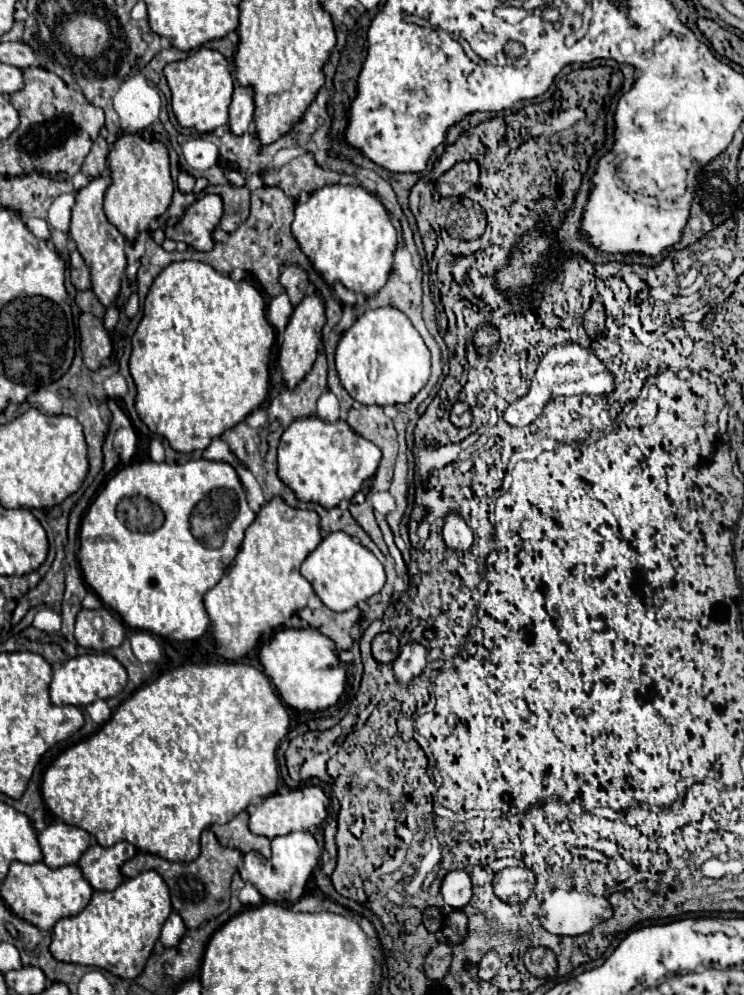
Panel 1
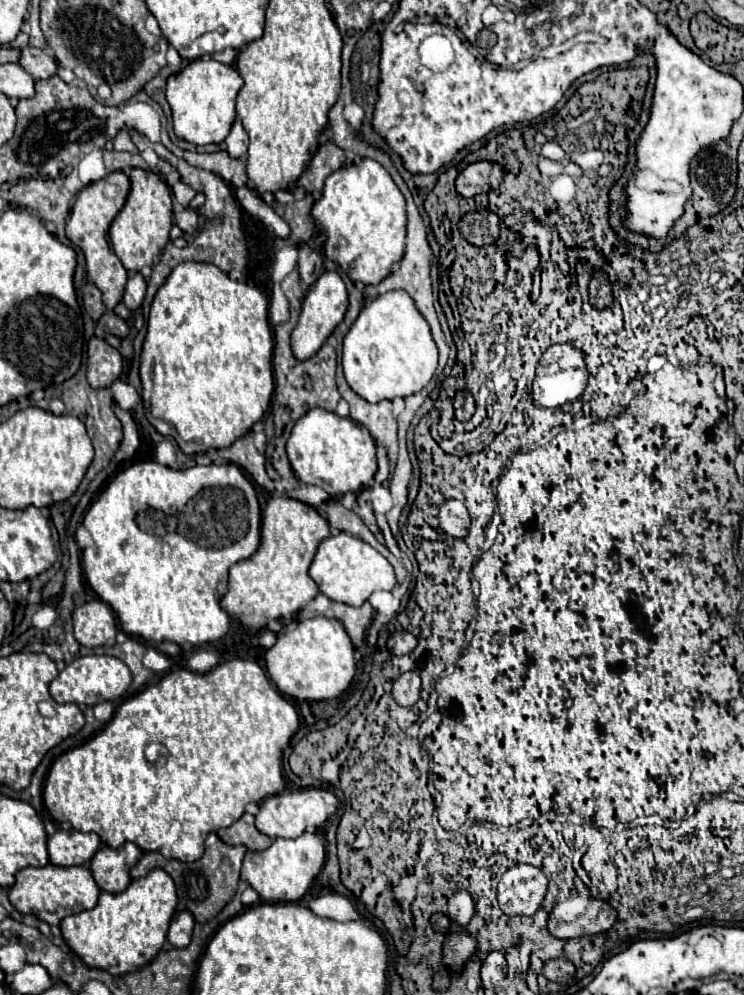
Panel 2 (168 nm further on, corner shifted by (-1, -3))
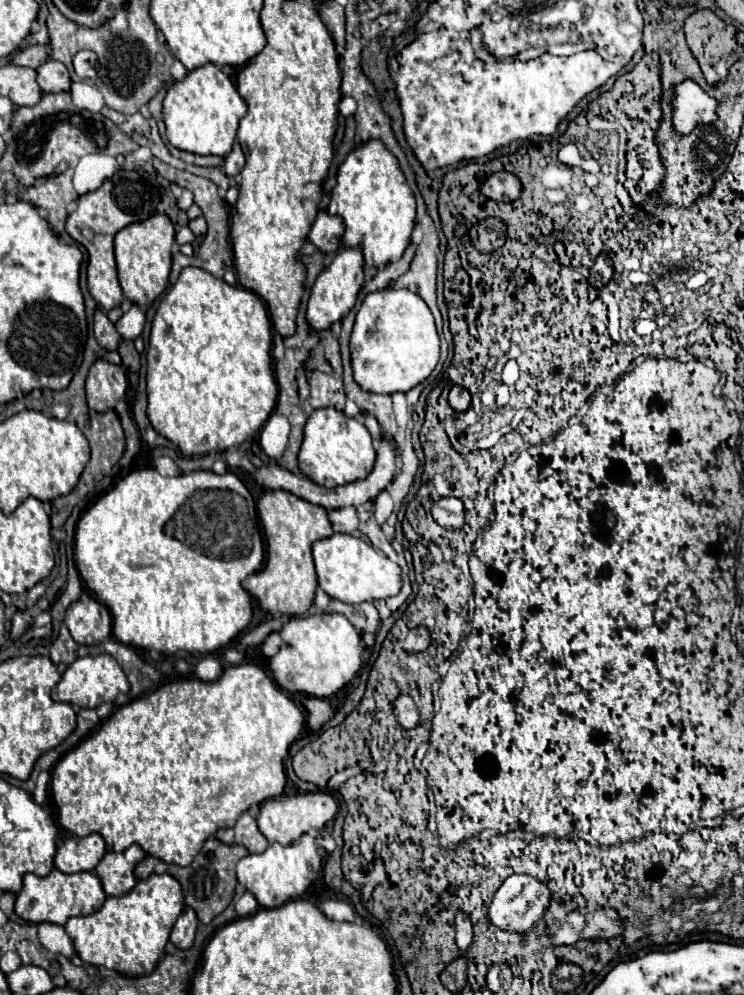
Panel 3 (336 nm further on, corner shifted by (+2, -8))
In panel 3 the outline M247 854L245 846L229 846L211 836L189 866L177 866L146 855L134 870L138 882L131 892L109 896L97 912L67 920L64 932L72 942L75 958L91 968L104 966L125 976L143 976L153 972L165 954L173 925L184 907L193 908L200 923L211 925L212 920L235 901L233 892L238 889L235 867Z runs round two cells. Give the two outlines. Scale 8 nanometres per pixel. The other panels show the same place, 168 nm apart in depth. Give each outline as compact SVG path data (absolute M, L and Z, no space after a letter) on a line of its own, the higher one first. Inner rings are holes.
M211 836L201 847L201 853L198 853L189 866L177 866L177 864L163 862L156 856L146 855L144 860L138 862L134 875L137 881L144 880L153 873L166 873L173 876L181 885L184 907L193 908L200 923L211 925L212 920L235 901L236 894L233 896L233 892L235 888L238 889L235 867L237 862L247 854L249 852L245 846L239 844L229 846Z
M155 874L144 880L138 880L131 892L123 896L109 896L105 903L89 916L75 916L69 918L64 925L64 932L72 942L75 958L82 960L91 968L104 966L115 970L120 975L143 976L153 972L155 965L165 954L165 946L170 941L170 934L178 916L184 909L184 898L181 885L169 874Z

